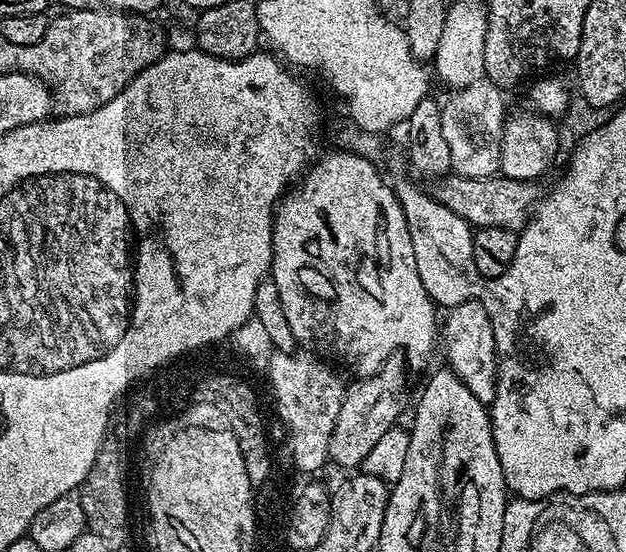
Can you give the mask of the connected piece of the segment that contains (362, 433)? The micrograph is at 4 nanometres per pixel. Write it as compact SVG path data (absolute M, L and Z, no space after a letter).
M398 353L382 363L374 375L358 378L353 381L357 383L350 382L346 386L343 405L339 409L339 417L335 417L335 429L329 446L329 458L334 464L337 462L341 467L353 467L349 469L360 468L365 462L367 453L371 453L371 448L383 437L383 433L387 433L387 429L394 427L400 420L397 418L400 417L401 410L405 407L405 371L407 372L405 356Z

